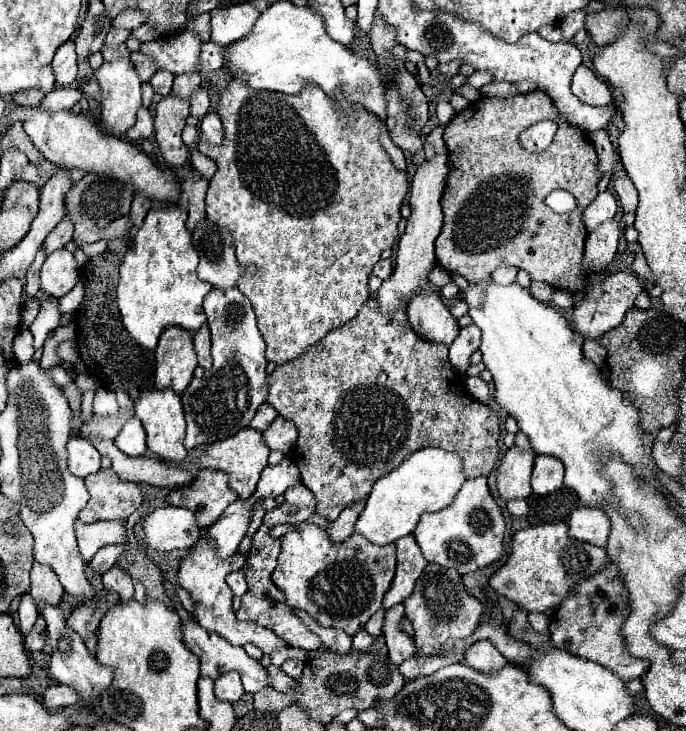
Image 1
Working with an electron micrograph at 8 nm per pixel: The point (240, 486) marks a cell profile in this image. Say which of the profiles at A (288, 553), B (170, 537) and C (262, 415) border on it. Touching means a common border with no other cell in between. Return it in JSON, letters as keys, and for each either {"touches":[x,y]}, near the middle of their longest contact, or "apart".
{"A":"apart","B":"apart","C":{"touches":[255,429]}}

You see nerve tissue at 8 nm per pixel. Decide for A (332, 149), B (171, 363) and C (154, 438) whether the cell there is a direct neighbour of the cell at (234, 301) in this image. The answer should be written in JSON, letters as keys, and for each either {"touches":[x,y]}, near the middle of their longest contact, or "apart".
{"A":{"touches":[256,320]},"B":{"touches":[187,386]},"C":{"touches":[185,423]}}

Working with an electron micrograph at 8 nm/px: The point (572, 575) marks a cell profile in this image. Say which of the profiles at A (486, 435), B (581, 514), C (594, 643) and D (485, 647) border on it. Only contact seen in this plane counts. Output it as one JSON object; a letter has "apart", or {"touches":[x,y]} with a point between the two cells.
{"A":"apart","B":{"touches":[582,541]},"C":{"touches":[581,581]},"D":"apart"}

